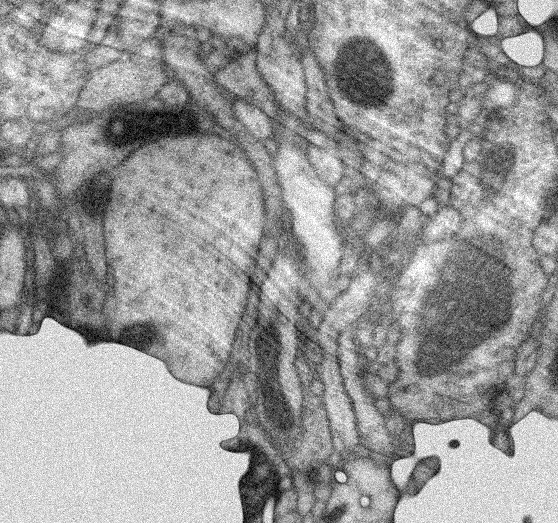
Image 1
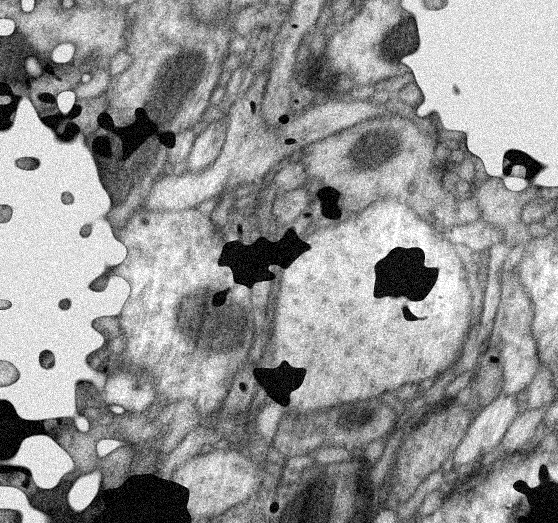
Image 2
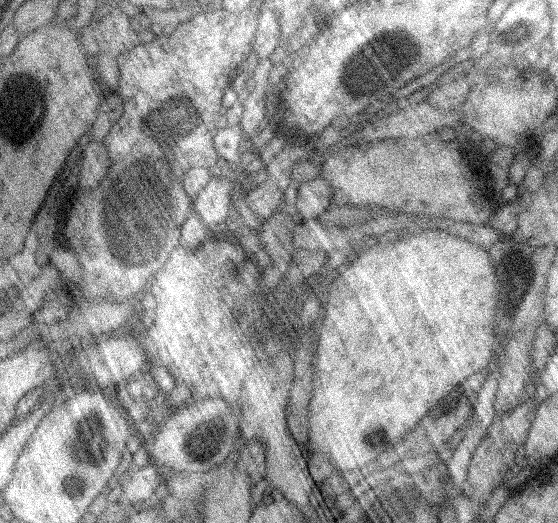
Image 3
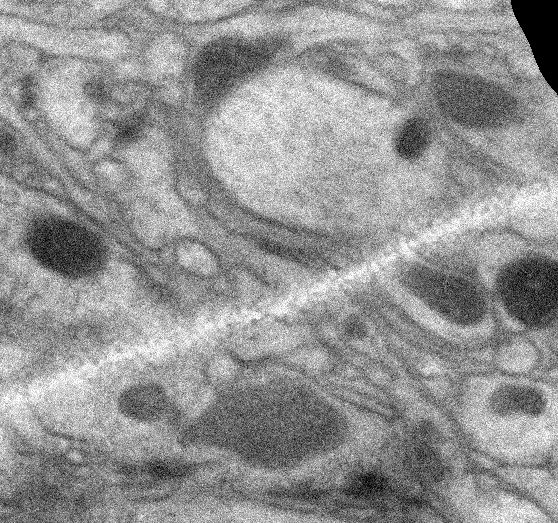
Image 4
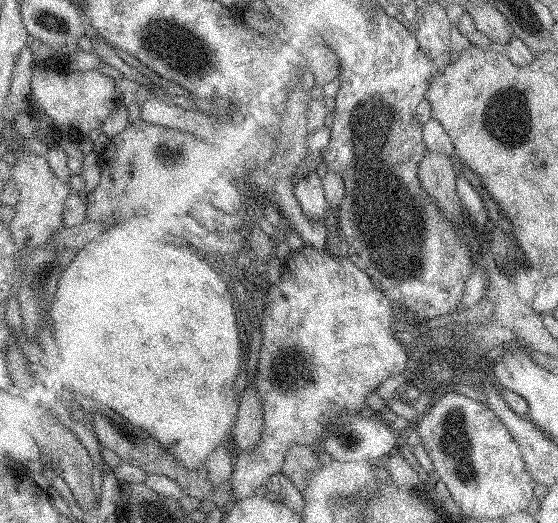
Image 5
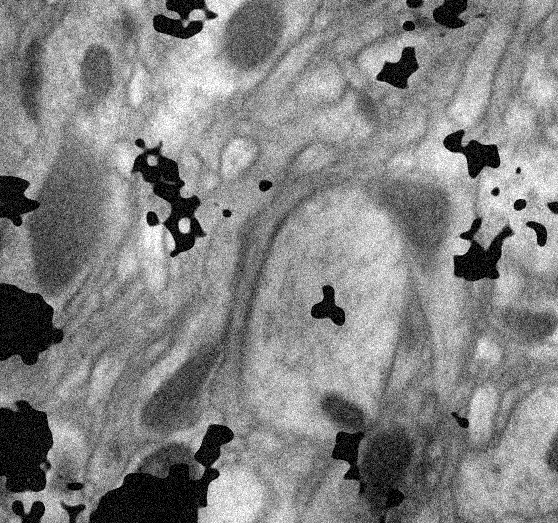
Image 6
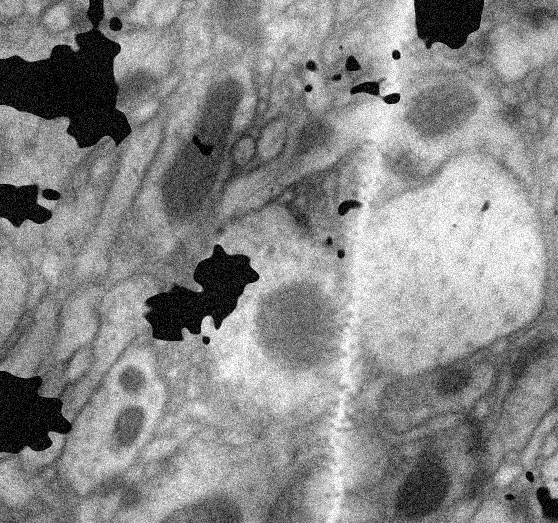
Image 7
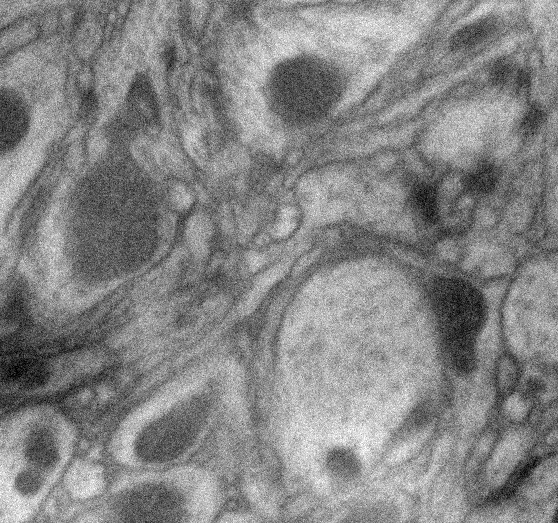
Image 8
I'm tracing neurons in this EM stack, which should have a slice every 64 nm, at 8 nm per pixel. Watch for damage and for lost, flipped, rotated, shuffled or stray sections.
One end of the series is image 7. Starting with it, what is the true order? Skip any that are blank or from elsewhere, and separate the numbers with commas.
7, 2, 5, 3, 8, 4, 6, 1

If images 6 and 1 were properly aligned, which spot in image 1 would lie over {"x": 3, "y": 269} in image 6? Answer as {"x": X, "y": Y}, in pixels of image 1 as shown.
{"x": 495, "y": 367}

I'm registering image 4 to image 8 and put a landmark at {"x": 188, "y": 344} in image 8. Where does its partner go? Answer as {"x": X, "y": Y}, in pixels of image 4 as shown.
{"x": 377, "y": 315}

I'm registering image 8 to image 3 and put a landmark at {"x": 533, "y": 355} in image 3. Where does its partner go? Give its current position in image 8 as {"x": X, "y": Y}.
{"x": 495, "y": 384}

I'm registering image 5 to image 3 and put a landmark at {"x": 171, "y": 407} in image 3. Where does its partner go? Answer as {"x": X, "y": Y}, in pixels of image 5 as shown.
{"x": 379, "y": 408}

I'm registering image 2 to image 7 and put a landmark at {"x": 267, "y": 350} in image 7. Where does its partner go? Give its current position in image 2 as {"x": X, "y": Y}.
{"x": 179, "y": 336}

